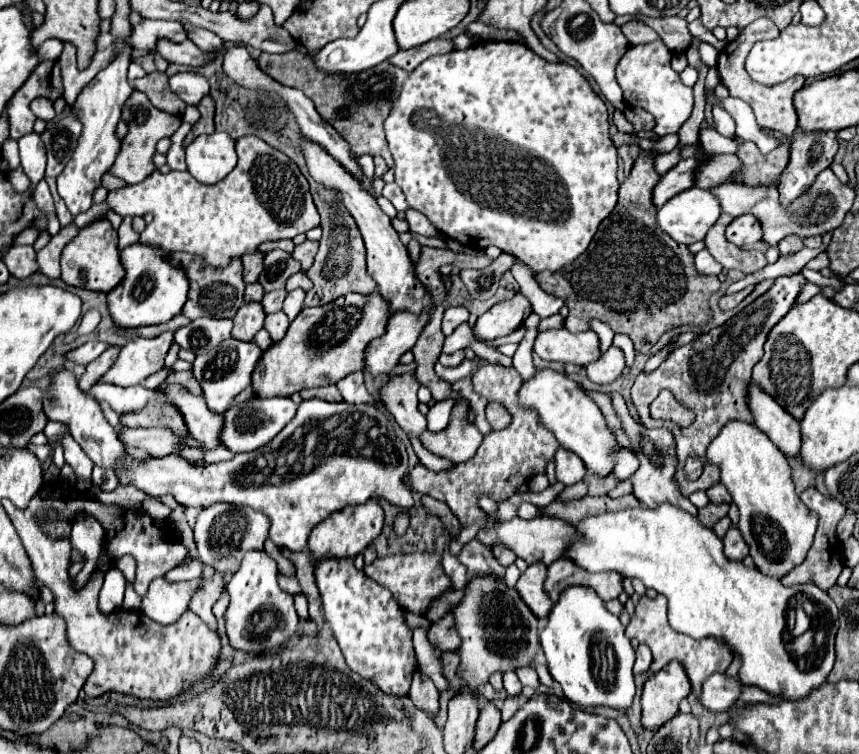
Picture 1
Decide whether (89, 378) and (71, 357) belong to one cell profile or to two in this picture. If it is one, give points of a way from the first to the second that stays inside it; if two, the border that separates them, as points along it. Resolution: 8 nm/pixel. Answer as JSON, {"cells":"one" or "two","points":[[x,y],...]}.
{"cells":"two","points":[[85,367],[88,364],[90,364],[90,362],[96,360],[96,358],[100,356],[100,354],[104,352],[104,350],[108,348],[109,345]]}

